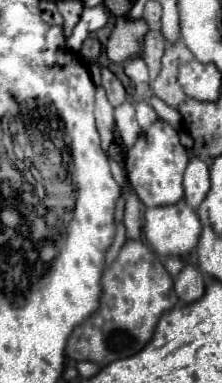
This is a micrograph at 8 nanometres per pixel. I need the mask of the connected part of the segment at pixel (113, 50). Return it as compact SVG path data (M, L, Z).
M121 19L117 21L105 49L107 49L107 57L113 63L123 63L131 57L135 57L143 45L143 39L149 31L149 25L145 23L145 19L139 21L127 21Z

